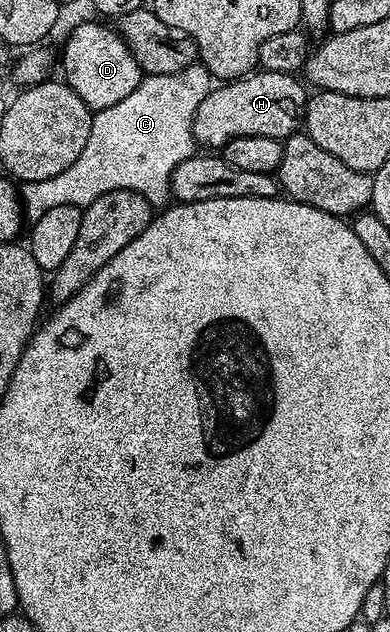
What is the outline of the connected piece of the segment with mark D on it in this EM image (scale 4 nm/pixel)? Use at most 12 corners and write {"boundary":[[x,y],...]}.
{"boundary":[[82,22],[60,50],[65,81],[91,112],[143,80],[117,29]]}

